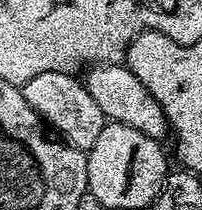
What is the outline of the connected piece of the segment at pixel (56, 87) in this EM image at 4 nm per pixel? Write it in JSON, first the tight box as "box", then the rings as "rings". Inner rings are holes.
{"box":[22,70,106,152],"rings":[[[67,70],[38,72],[38,76],[22,84],[22,89],[26,104],[30,104],[30,108],[34,108],[34,112],[39,114],[63,141],[85,152],[91,150],[94,140],[98,140],[102,128],[106,125],[106,119],[102,108],[98,108],[83,81],[75,73]]]}

